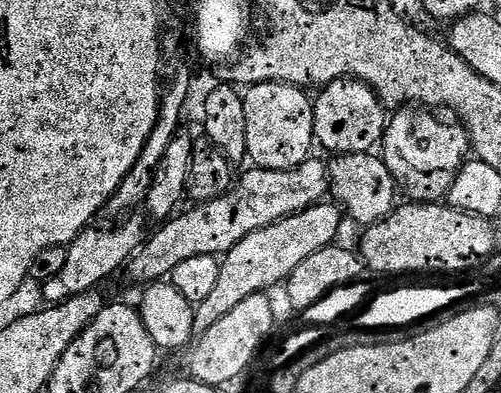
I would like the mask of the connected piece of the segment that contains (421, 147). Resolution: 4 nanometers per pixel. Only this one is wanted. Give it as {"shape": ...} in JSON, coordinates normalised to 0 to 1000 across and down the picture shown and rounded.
{"shape":[[[802,275],[794,290],[776,303],[770,316],[770,338],[762,346],[758,364],[758,399],[762,415],[782,438],[792,481],[812,494],[820,517],[854,514],[874,519],[896,496],[902,468],[914,445],[914,430],[940,399],[942,374],[938,344],[930,336],[930,323],[908,316],[904,308],[880,310],[872,300],[872,288],[850,275]]]}

